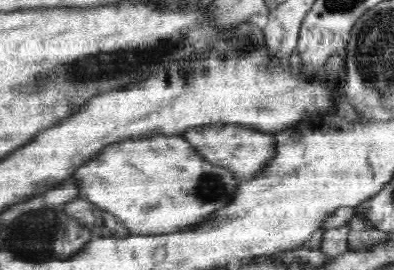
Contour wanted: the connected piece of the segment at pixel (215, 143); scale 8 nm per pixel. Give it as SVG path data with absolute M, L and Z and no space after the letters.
M213 123L189 127L183 132L189 144L207 162L228 169L238 182L255 179L261 173L262 167L271 162L276 152L276 142L272 133L251 130L249 127L229 123Z

